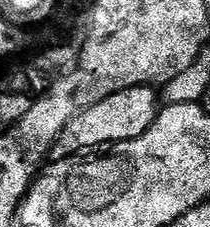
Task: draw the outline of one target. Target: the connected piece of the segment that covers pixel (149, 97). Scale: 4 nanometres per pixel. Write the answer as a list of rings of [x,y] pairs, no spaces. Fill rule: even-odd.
[[[134,85],[125,91],[117,91],[109,95],[109,99],[101,99],[101,103],[78,113],[63,128],[51,148],[50,160],[64,161],[70,157],[78,157],[81,153],[99,151],[122,141],[137,139],[137,135],[145,135],[145,131],[149,131],[160,108],[160,94],[152,86]]]

